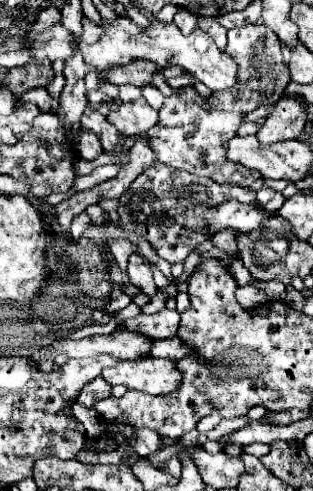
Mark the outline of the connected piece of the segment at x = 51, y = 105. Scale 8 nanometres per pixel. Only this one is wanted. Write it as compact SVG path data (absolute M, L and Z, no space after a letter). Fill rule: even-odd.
M41 86L29 90L27 94L23 94L23 96L19 98L19 102L21 102L21 104L33 102L33 104L37 104L37 108L39 108L41 112L55 112L55 110L57 110L57 100L51 98L51 94L49 94L45 88L41 88Z

